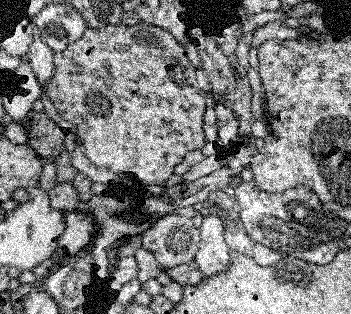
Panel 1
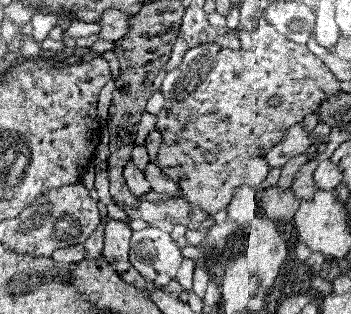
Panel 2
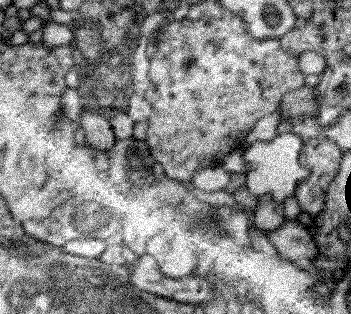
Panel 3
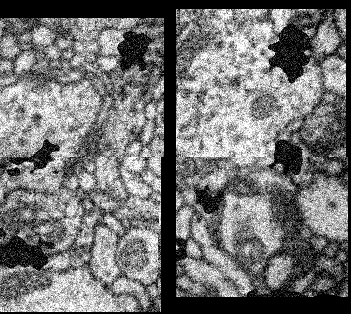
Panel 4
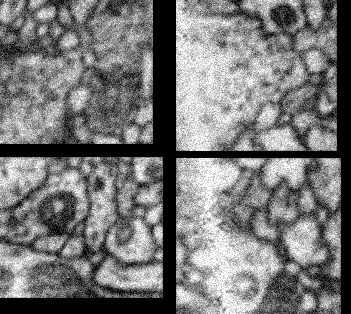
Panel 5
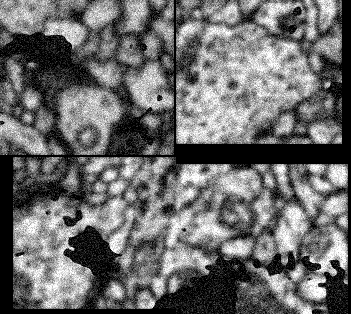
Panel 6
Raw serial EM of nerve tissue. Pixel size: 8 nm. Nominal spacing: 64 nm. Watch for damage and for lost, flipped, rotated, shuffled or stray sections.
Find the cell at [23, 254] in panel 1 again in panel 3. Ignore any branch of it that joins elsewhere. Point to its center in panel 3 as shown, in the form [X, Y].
[295, 242]

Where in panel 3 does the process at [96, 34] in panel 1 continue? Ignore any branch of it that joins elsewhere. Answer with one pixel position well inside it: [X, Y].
[207, 91]

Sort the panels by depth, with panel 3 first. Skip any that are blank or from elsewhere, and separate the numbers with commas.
3, 5, 6, 2, 4, 1

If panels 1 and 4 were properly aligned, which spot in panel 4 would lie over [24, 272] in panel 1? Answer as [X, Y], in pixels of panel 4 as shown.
[334, 245]

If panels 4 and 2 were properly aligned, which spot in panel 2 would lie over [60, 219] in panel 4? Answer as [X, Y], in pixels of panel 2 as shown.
[78, 217]

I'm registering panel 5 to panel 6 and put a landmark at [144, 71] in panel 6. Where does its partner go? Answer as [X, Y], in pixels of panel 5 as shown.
[301, 219]

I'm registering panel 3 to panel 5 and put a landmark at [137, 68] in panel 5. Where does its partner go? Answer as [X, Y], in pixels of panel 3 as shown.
[129, 66]

